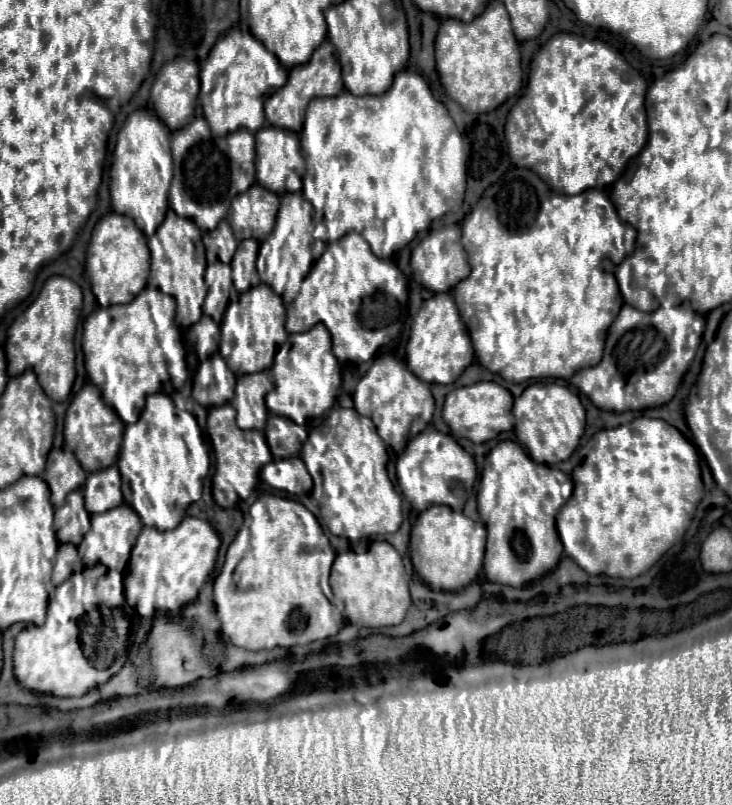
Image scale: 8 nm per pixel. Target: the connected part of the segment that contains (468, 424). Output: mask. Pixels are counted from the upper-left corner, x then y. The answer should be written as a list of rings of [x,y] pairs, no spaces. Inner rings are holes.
[[[477,382],[473,386],[457,388],[447,394],[443,404],[443,420],[451,426],[457,438],[469,438],[471,442],[481,444],[513,428],[515,422],[511,416],[511,406],[513,406],[513,396],[509,390],[505,390],[495,382]]]

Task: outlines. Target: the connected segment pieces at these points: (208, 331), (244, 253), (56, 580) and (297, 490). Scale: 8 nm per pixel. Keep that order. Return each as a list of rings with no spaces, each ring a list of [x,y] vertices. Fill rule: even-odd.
[[[203,316],[197,324],[189,327],[185,338],[195,338],[199,360],[207,360],[219,350],[219,324],[215,324],[209,316]]]
[[[244,240],[239,242],[239,246],[237,246],[237,252],[235,252],[231,261],[233,286],[237,288],[237,292],[245,292],[249,288],[260,284],[255,266],[259,246],[260,244],[257,240]]]
[[[61,544],[53,566],[53,584],[59,586],[61,582],[65,582],[69,576],[82,571],[83,568],[77,548],[73,544]]]
[[[283,458],[273,460],[261,470],[261,480],[271,488],[285,490],[289,494],[307,494],[313,488],[313,480],[301,458]]]

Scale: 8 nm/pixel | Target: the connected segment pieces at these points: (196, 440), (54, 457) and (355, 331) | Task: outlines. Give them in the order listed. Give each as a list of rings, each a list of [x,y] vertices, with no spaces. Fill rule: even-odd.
[[[167,394],[147,396],[141,418],[125,428],[117,462],[123,498],[135,508],[145,526],[171,530],[177,522],[181,522],[181,518],[185,518],[191,500],[197,502],[201,498],[202,482],[210,467],[206,444],[203,432],[191,413],[179,411]]]
[[[53,448],[50,451],[43,480],[49,484],[50,501],[53,506],[63,506],[65,496],[73,490],[83,488],[85,478],[87,474],[71,450]]]
[[[345,234],[327,246],[305,276],[297,298],[287,306],[285,330],[305,332],[321,322],[331,332],[337,360],[361,364],[401,332],[395,322],[405,322],[408,296],[407,278],[393,262],[377,258],[359,234]]]

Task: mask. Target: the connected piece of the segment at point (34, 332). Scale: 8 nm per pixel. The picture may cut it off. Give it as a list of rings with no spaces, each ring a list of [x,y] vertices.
[[[51,276],[43,290],[39,292],[37,300],[11,324],[5,344],[5,356],[7,356],[7,374],[19,376],[23,370],[31,368],[45,394],[55,400],[63,402],[73,386],[75,380],[75,330],[81,314],[83,294],[81,288],[65,278],[65,276]]]

